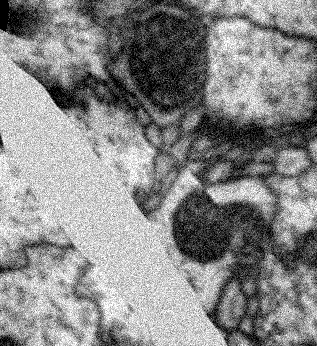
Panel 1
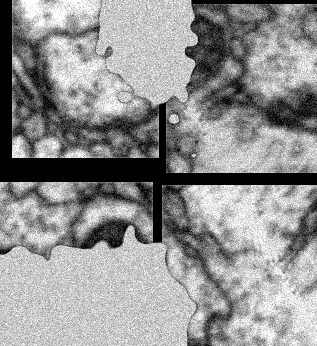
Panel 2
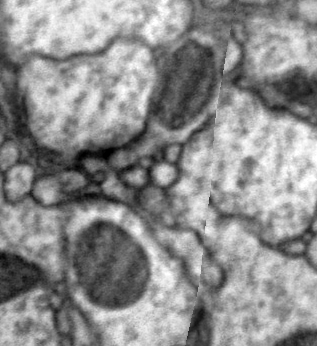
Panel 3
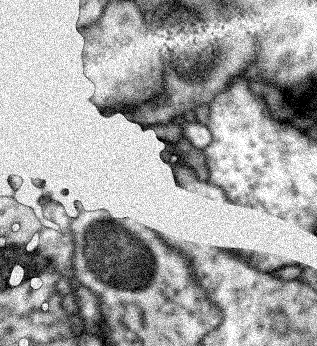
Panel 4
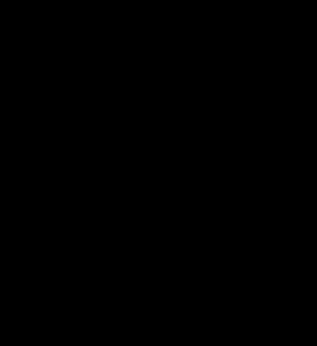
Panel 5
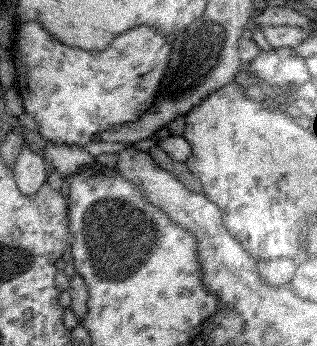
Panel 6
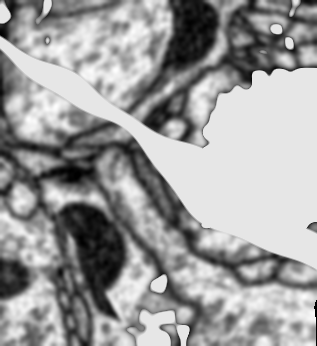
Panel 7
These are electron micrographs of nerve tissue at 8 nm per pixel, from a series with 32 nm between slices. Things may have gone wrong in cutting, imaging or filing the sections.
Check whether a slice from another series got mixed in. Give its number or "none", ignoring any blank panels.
none

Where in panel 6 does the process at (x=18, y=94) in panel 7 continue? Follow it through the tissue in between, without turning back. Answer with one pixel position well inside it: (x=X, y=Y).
(x=74, y=92)

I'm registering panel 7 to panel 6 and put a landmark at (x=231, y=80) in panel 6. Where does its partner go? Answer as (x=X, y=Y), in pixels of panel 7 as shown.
(x=225, y=63)

